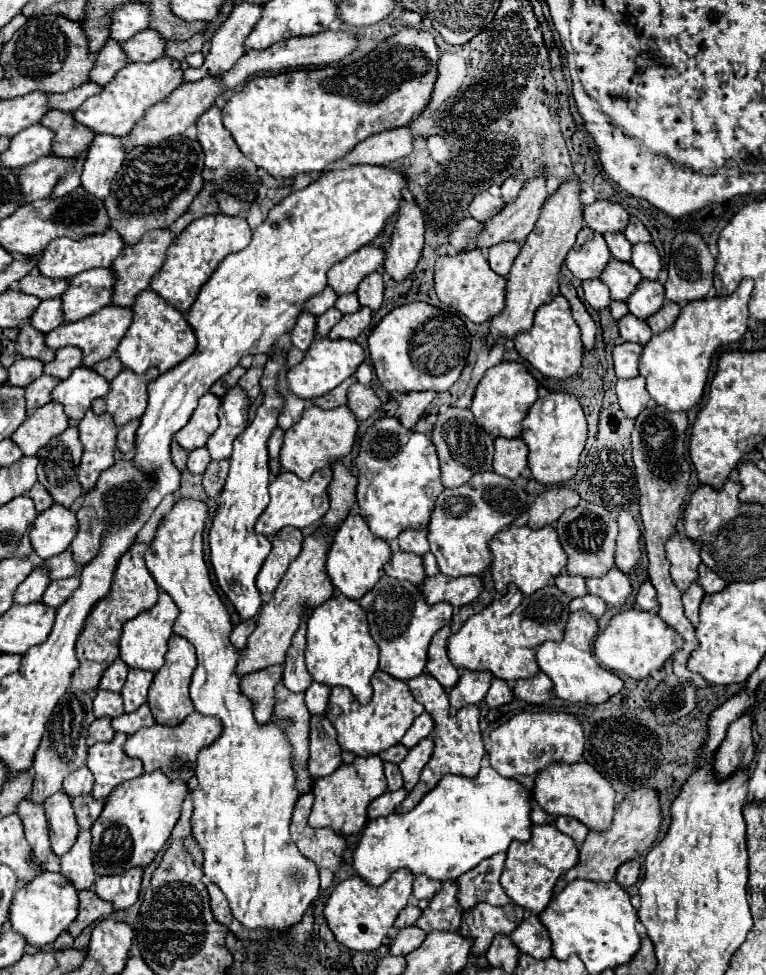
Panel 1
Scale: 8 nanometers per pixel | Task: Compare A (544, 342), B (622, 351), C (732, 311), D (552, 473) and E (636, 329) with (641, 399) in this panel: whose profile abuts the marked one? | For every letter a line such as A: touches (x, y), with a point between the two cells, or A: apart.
A: apart
B: touches (628, 378)
C: touches (645, 387)
D: apart
E: apart

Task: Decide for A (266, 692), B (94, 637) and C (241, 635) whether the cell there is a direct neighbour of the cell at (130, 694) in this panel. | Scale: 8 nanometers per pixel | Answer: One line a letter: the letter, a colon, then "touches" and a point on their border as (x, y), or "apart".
A: apart
B: apart
C: apart

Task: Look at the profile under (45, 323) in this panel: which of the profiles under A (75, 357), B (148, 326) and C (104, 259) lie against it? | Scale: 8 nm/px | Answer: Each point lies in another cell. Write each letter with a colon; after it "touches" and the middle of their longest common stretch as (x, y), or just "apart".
A: apart
B: apart
C: apart

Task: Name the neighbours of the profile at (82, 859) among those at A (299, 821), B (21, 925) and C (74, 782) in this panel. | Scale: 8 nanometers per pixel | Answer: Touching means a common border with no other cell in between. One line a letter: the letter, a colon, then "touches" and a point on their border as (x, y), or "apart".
A: apart
B: touches (69, 880)
C: apart

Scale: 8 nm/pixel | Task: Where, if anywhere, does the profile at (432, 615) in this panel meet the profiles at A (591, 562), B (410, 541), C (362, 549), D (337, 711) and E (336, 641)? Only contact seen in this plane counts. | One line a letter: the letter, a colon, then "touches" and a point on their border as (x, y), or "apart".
A: apart
B: apart
C: touches (372, 588)
D: touches (392, 676)
E: touches (370, 632)

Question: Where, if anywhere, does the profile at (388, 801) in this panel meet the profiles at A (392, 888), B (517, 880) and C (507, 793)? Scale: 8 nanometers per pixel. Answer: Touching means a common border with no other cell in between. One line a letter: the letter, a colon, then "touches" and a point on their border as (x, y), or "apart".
A: apart
B: apart
C: touches (382, 816)

